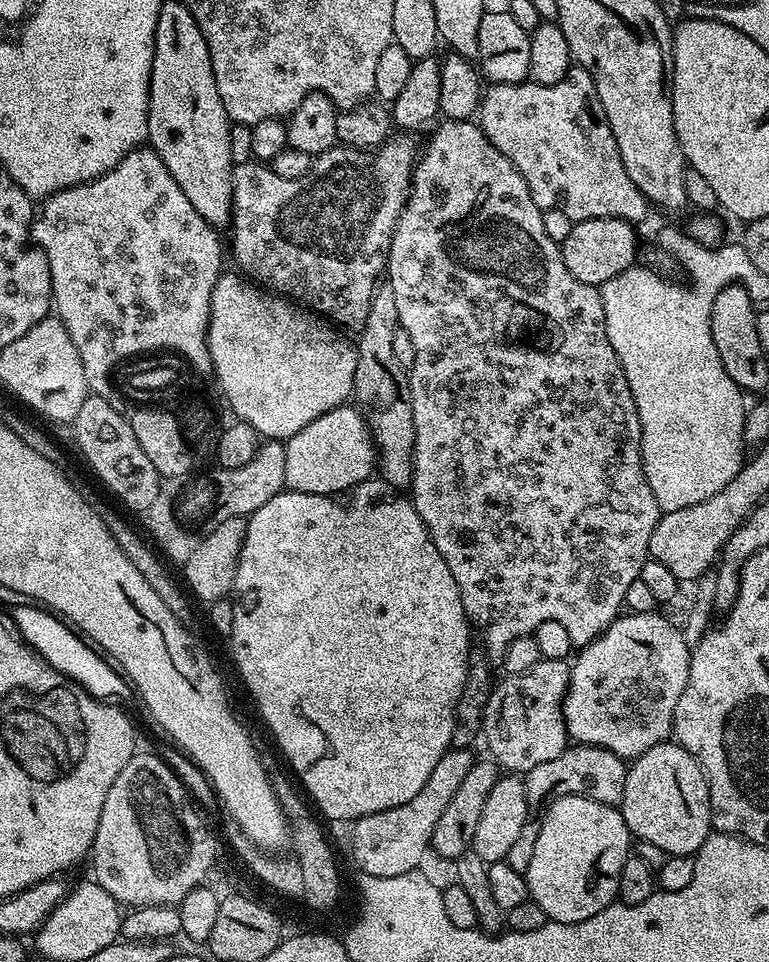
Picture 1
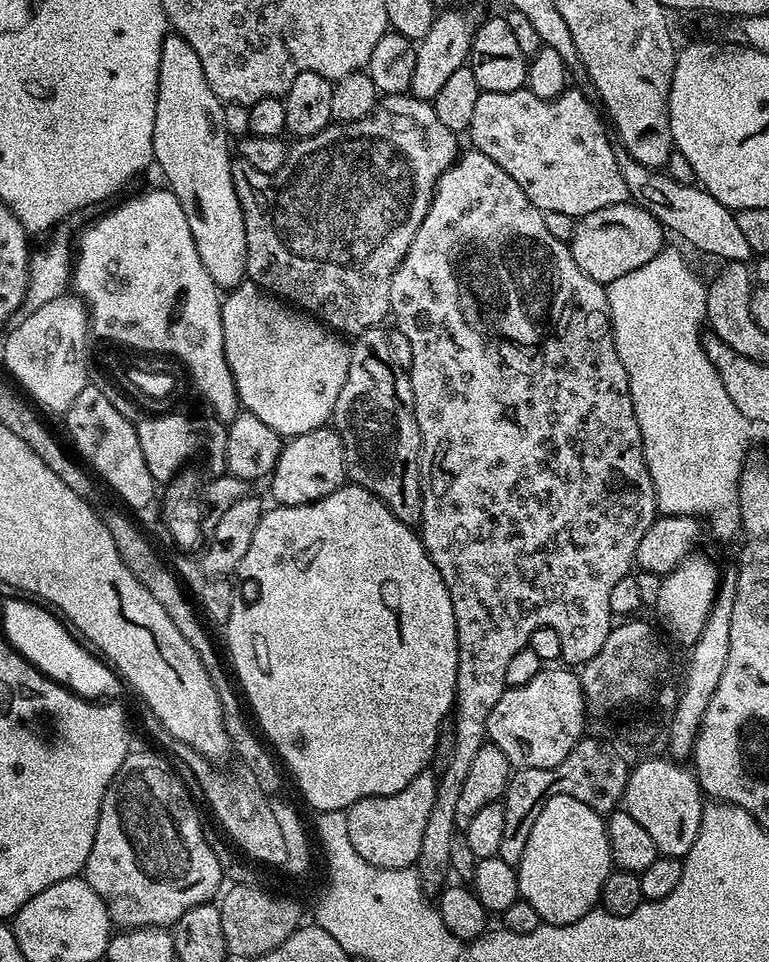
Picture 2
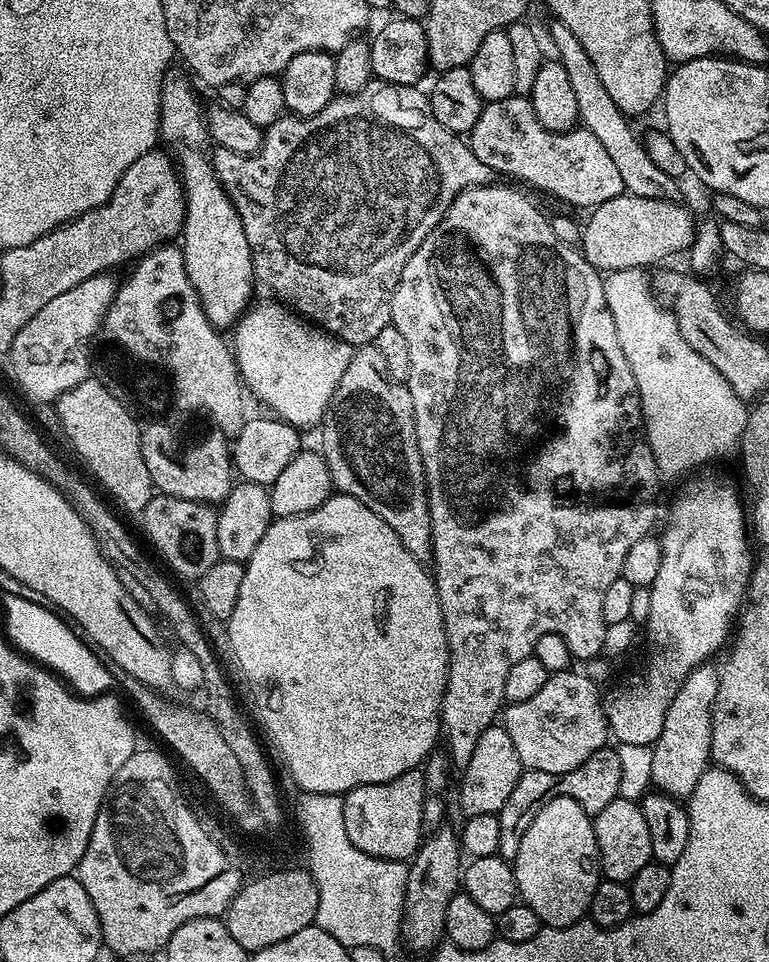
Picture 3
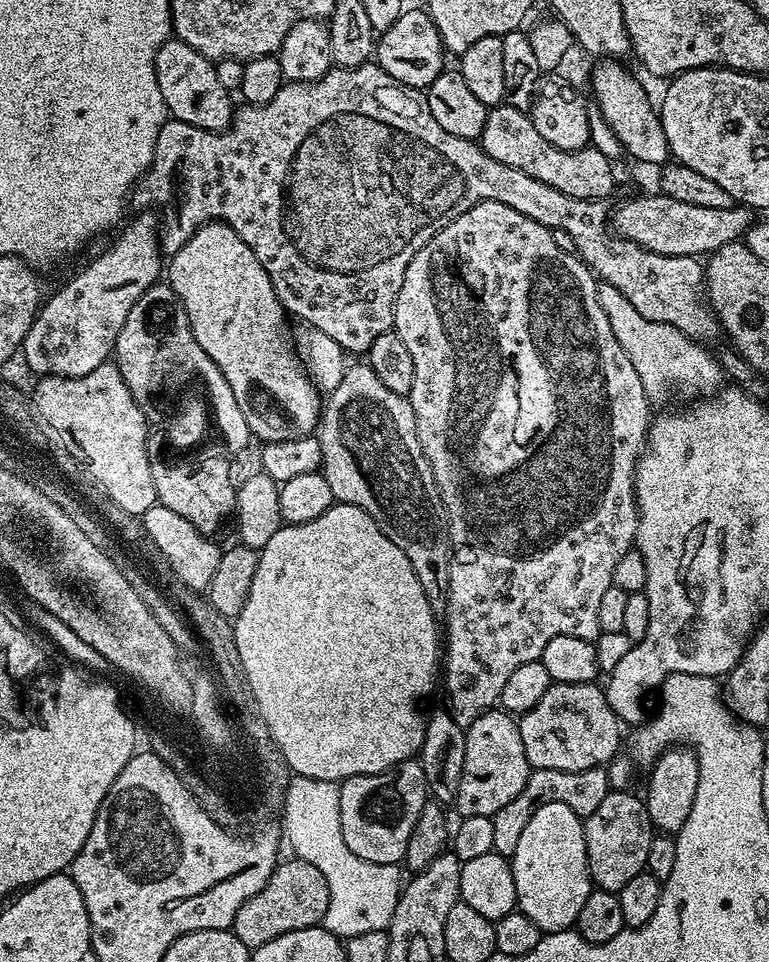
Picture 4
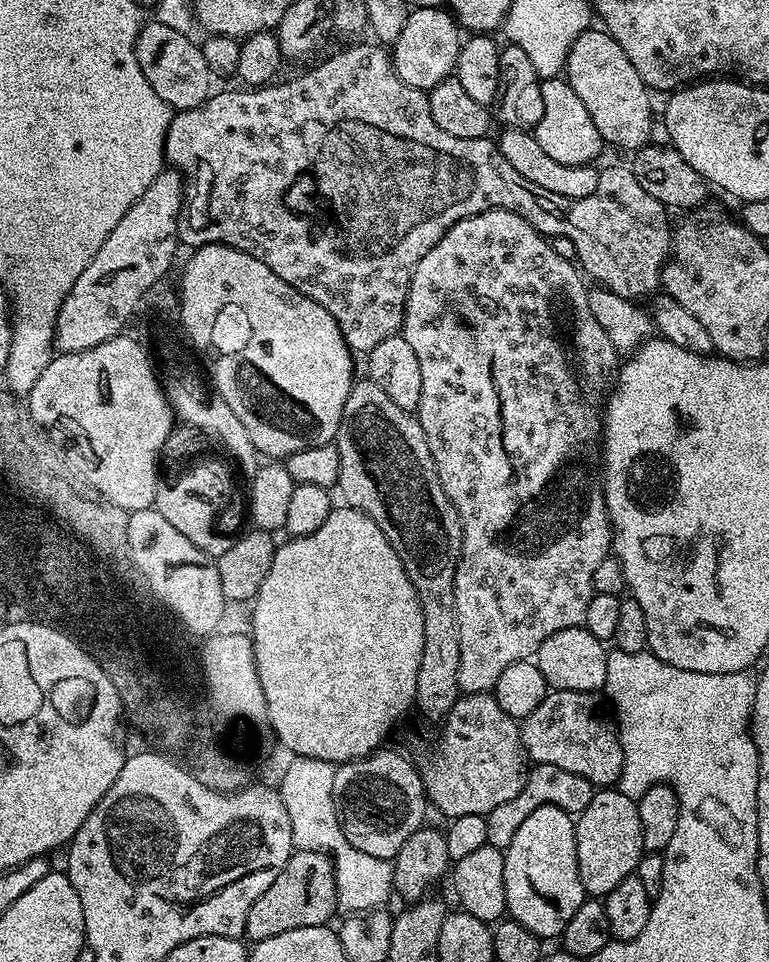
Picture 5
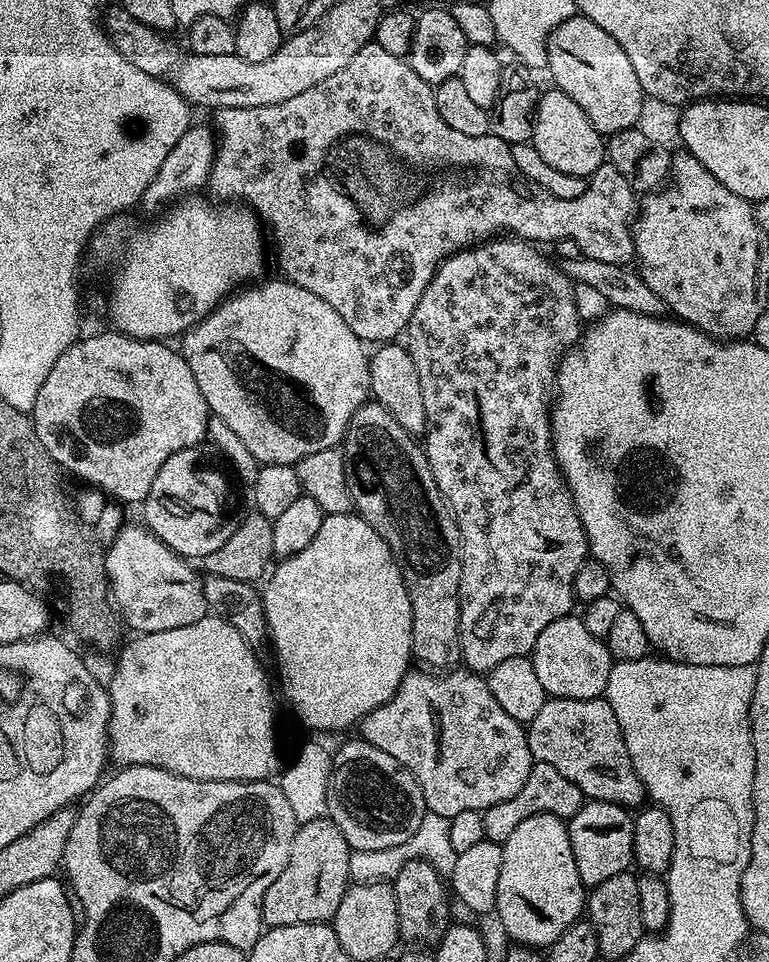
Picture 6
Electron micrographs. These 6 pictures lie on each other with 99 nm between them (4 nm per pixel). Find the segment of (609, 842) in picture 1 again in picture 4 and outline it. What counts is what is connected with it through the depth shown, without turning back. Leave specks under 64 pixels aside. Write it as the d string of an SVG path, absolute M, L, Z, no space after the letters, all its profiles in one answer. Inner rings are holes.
M550 802L534 810L534 818L526 822L526 830L518 838L518 850L510 859L518 911L531 918L541 933L571 929L578 910L582 910L586 898L594 891L588 874L584 820L580 815L562 802Z

